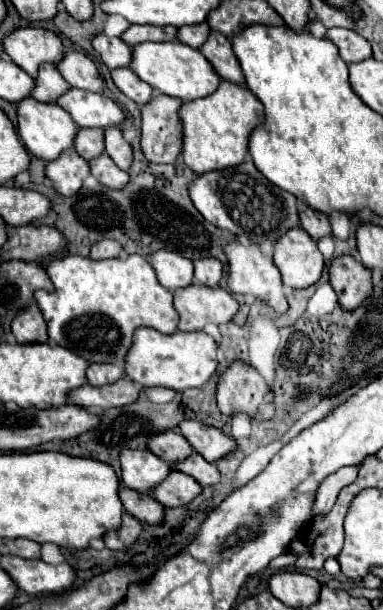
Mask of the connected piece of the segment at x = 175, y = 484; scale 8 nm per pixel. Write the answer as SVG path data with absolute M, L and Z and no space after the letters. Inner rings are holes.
M172 472L166 476L164 482L156 484L152 488L152 496L166 508L172 506L184 506L188 504L194 496L200 494L200 484L194 478L188 478L188 474Z

